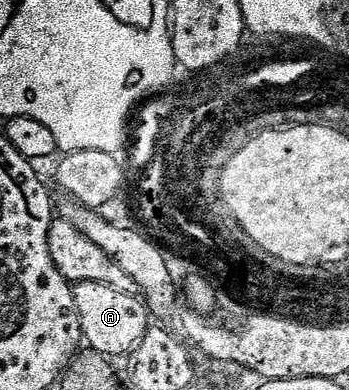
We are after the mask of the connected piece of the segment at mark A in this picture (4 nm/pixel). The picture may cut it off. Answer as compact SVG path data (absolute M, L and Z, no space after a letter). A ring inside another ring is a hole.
M84 282L73 289L83 341L93 351L111 358L129 355L150 327L149 309L145 301L135 293L114 290L103 283Z

